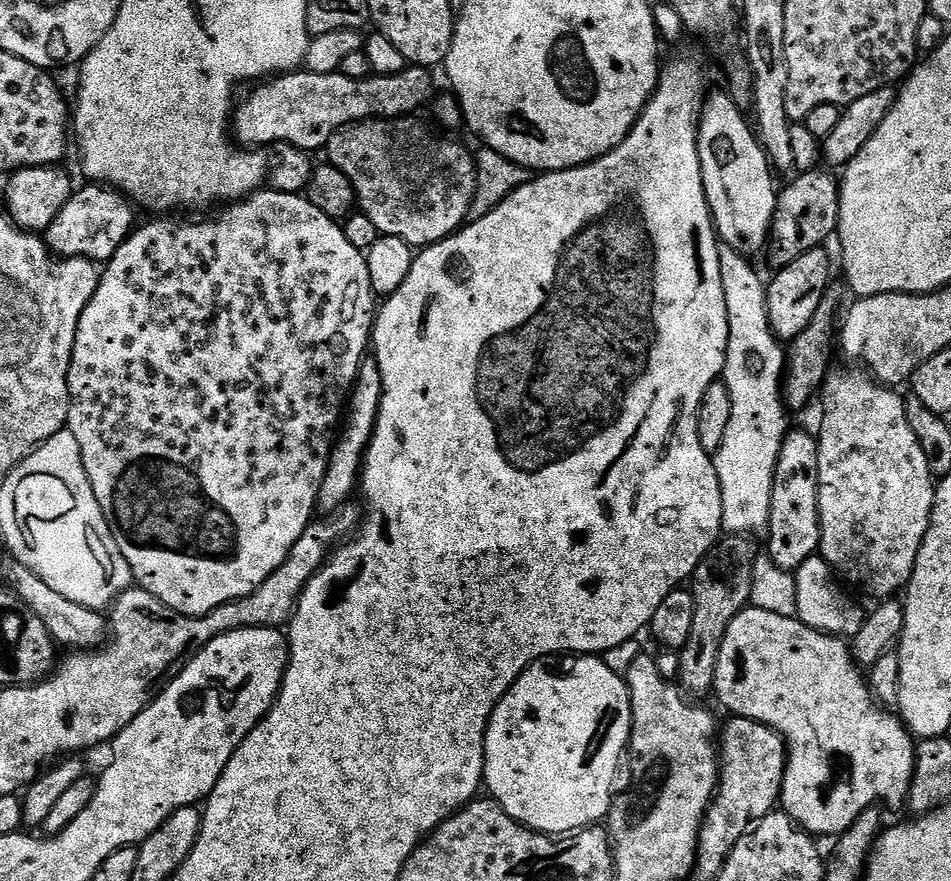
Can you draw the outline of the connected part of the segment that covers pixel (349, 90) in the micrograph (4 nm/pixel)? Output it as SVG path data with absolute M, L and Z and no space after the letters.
M409 66L393 76L371 75L365 80L346 78L340 72L330 74L314 74L307 70L297 70L287 74L281 74L275 78L265 79L257 83L256 88L244 101L237 103L234 108L234 136L241 145L256 150L265 144L292 144L296 148L302 148L305 152L315 153L315 148L323 149L328 139L341 128L347 128L349 124L358 124L361 120L373 118L408 118L416 112L424 103L433 99L432 75L429 69L419 66Z

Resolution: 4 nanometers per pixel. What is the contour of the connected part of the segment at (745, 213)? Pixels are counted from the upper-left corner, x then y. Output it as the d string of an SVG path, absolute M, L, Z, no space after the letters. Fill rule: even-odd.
M727 91L714 92L705 99L704 109L700 112L698 154L702 166L702 182L719 243L730 246L743 256L752 258L755 257L755 252L763 253L768 243L776 209L778 184L772 181L774 169L768 162L768 155L764 152L764 147L756 139L756 133L745 109L736 105Z

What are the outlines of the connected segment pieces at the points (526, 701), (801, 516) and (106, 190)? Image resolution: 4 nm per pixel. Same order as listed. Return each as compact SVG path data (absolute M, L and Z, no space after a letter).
M584 654L572 664L572 669L565 676L559 676L556 672L551 672L548 668L543 668L543 663L537 662L532 667L527 668L521 676L515 680L501 700L496 704L496 709L492 712L492 717L488 723L488 729L484 735L484 784L489 788L491 799L510 814L519 824L525 828L532 829L533 832L543 832L546 836L557 838L571 834L577 830L583 830L589 826L596 826L607 817L608 810L612 806L614 791L612 783L616 780L616 771L620 768L620 759L625 759L630 748L632 738L632 703L628 693L628 685L624 676L614 674L610 666L604 664L603 659L596 654Z
M789 431L782 442L782 450L778 454L778 462L774 470L772 483L772 501L768 515L767 559L780 567L783 572L795 573L820 550L820 511L818 510L818 446L819 439L808 432Z
M95 182L85 185L85 188L77 187L66 206L62 206L58 218L54 218L48 227L46 243L61 258L81 256L83 260L107 262L118 246L122 246L122 242L132 235L137 223L137 209L124 193L117 192L111 186L101 186Z

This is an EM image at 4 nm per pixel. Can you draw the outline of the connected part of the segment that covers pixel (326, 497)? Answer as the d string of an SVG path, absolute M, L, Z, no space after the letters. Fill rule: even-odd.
M365 359L360 365L360 372L356 376L356 384L352 387L352 394L346 405L346 415L342 420L342 427L336 437L336 443L332 445L332 457L326 470L326 478L322 482L319 507L324 510L335 510L341 504L349 503L352 491L357 491L358 481L362 476L364 451L372 437L372 431L376 425L376 415L380 409L382 396L382 374L378 370L375 359Z

